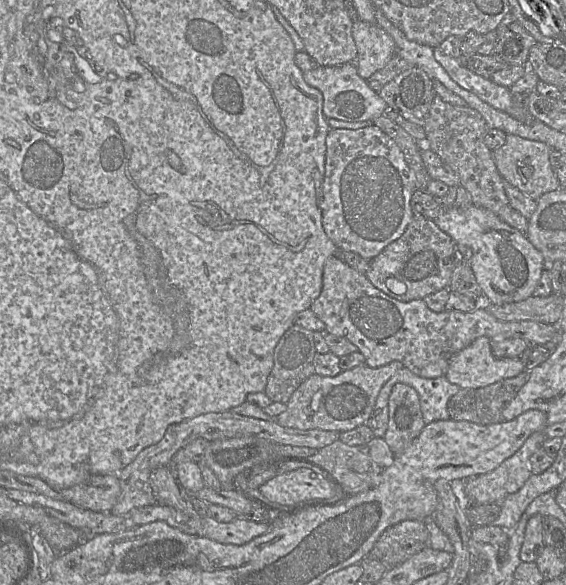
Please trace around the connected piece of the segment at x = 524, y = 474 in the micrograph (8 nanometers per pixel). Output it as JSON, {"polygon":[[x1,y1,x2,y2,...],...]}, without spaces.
{"polygon":[[543,431,532,433,522,447,495,470,465,480,465,492,472,504,501,504,503,500,521,489,532,476,530,457,540,448,546,435]]}

